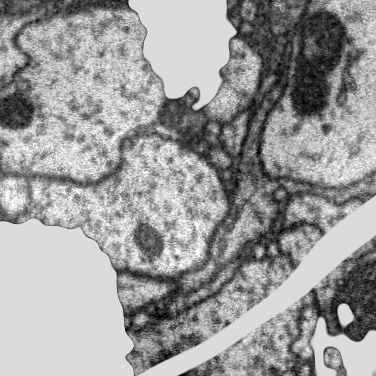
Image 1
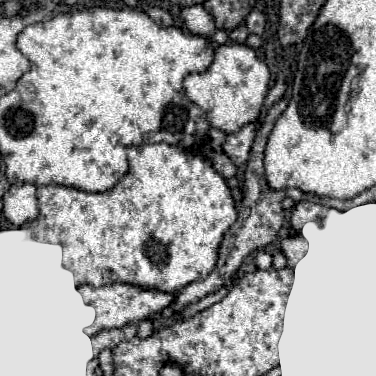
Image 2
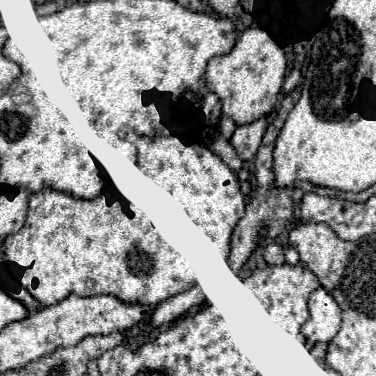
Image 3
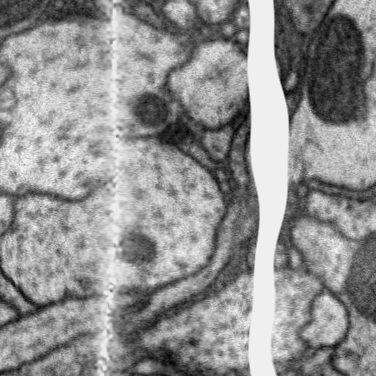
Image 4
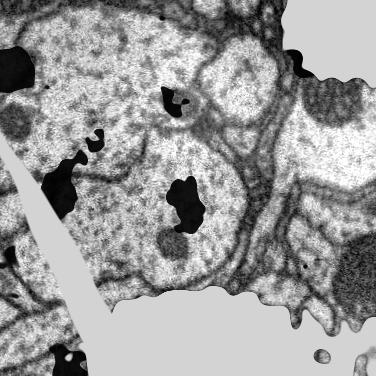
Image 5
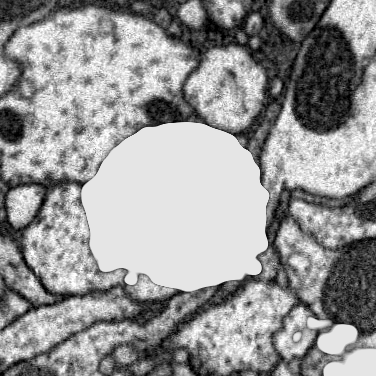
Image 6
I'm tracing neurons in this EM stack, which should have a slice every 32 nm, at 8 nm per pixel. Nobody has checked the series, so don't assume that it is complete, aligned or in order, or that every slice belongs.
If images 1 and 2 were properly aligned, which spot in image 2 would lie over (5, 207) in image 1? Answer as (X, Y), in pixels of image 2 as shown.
(9, 213)

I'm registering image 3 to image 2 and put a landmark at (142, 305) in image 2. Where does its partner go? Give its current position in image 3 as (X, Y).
(126, 316)

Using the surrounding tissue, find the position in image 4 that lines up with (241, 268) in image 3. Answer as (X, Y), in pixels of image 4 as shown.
(224, 270)

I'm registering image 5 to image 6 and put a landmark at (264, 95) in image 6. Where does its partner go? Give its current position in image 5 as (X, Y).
(276, 87)

